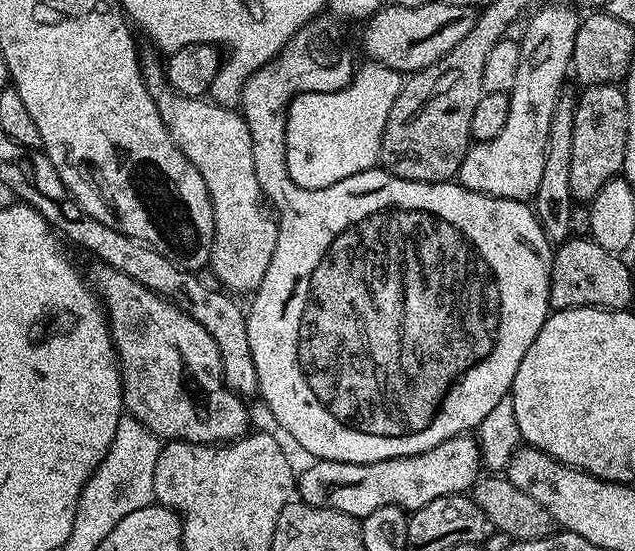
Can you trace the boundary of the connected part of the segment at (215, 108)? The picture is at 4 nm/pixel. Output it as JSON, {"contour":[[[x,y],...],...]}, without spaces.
{"contour":[[[144,52],[141,57],[141,72],[143,82],[161,115],[161,119],[167,128],[167,134],[173,139],[173,143],[201,171],[201,179],[205,179],[205,187],[211,196],[213,207],[213,223],[215,224],[215,238],[211,248],[210,272],[215,272],[218,284],[224,290],[232,294],[254,294],[259,284],[265,279],[265,273],[269,271],[269,263],[273,259],[273,251],[277,247],[277,235],[279,223],[274,212],[267,210],[268,202],[261,183],[257,179],[257,167],[253,167],[253,139],[246,121],[234,108],[220,105],[211,99],[203,97],[183,97],[167,82],[167,71],[162,60],[154,57],[154,52]]]}

